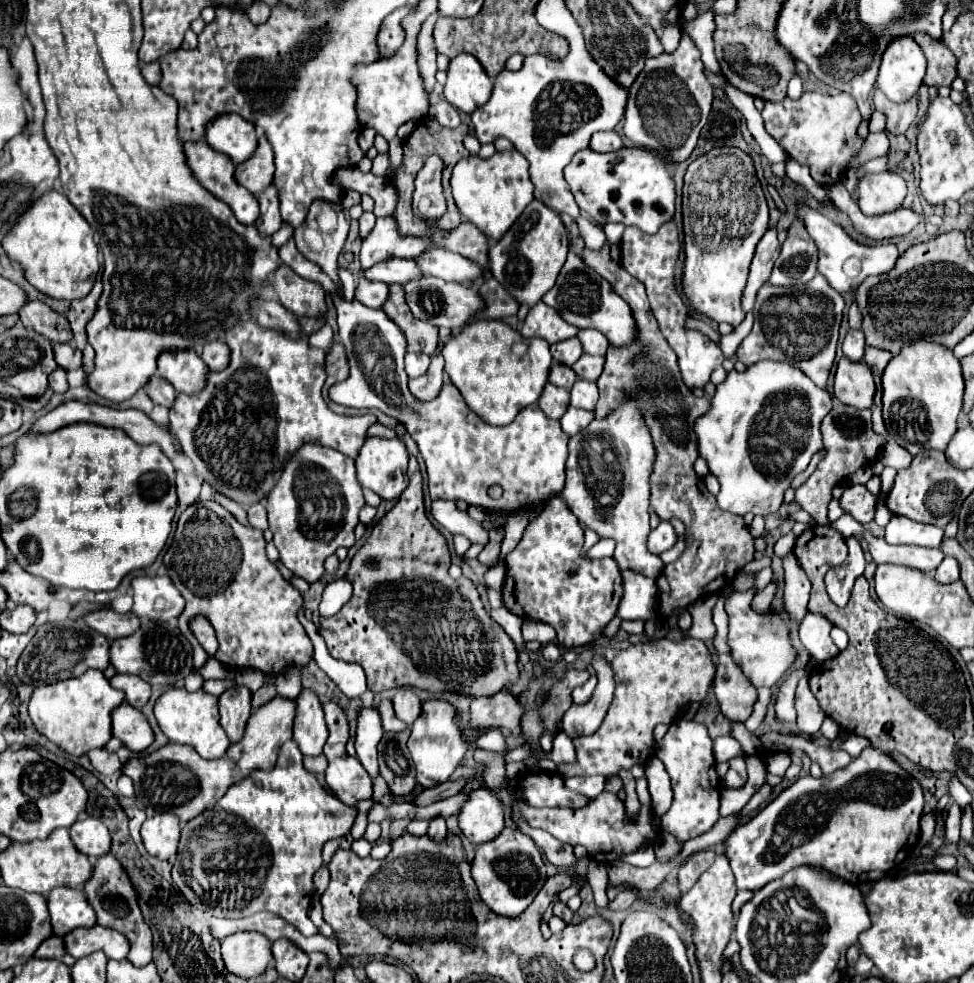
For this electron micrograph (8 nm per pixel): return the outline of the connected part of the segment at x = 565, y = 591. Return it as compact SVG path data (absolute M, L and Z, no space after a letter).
M559 497L549 499L549 503L541 509L539 517L525 529L523 539L515 547L513 553L507 555L507 577L503 585L503 601L509 611L523 619L543 621L555 627L557 641L561 645L579 647L601 635L601 627L607 625L615 611L617 603L623 595L621 587L621 571L613 559L603 561L585 561L581 559L581 543L583 543L583 527L577 517L565 507L565 501Z

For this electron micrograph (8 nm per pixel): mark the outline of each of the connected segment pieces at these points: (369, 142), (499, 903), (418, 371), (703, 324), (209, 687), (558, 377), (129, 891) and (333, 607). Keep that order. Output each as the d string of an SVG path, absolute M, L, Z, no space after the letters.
M363 129L361 135L359 135L359 147L367 153L371 147L373 147L373 141L375 141L377 133L373 129Z
M507 825L497 839L475 847L475 857L471 861L471 875L479 889L481 901L493 913L507 919L519 917L533 903L535 895L539 893L539 889L547 879L545 861L539 849L535 847L533 839L523 835L511 825Z
M407 353L405 355L405 371L409 377L419 377L429 367L429 355L425 353Z
M694 314L686 320L686 328L700 331L707 335L714 343L719 345L721 335L715 327L713 327L712 322L713 320L709 318Z
M225 679L225 681L205 681L205 683L203 683L203 691L205 691L205 693L209 691L211 695L219 697L219 695L225 693L227 689L231 689L233 685L235 685L235 683L233 683L233 681L227 681L227 679Z
M553 363L551 365L551 373L549 373L549 383L563 387L563 389L571 389L575 383L575 371L569 365L561 365L561 363Z
M105 855L95 861L93 875L85 883L85 895L87 895L87 901L91 903L91 907L95 909L97 921L101 923L101 927L117 929L117 931L123 931L123 935L127 935L127 939L131 943L131 951L129 951L127 959L139 967L149 963L151 951L153 951L153 935L151 935L151 929L145 925L143 913L139 909L137 887L133 885L127 869L113 855Z
M345 577L335 579L335 583L327 583L319 605L319 615L333 617L349 601L349 597L351 597L351 583Z

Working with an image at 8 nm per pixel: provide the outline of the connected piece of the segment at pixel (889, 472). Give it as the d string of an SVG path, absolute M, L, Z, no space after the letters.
M885 467L885 471L881 473L881 495L887 495L893 487L893 481L895 481L895 469L891 467Z

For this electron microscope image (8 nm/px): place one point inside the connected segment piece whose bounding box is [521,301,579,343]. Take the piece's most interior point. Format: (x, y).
(543, 322)

